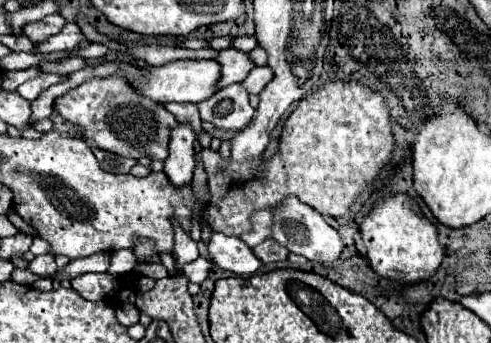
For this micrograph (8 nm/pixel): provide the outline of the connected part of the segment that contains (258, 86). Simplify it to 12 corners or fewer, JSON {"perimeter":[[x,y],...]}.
{"perimeter":[[256,66],[242,82],[250,94],[260,94],[274,78],[268,66]]}

